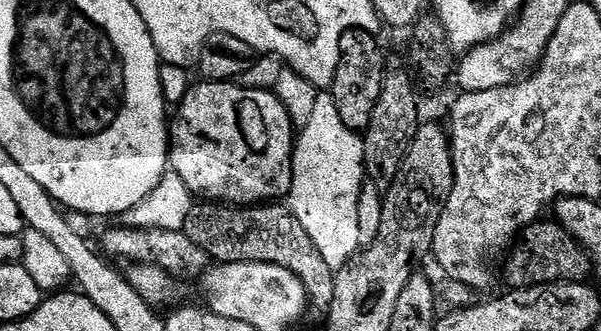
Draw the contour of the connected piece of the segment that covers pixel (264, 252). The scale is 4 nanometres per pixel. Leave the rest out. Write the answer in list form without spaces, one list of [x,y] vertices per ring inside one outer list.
[[[199,201],[189,209],[189,217],[185,217],[185,225],[182,230],[189,237],[189,241],[193,241],[193,245],[197,245],[206,255],[211,256],[215,263],[250,261],[252,263],[272,263],[289,269],[305,285],[310,306],[314,310],[315,307],[320,313],[331,310],[335,271],[329,265],[325,265],[325,257],[321,257],[321,253],[317,253],[317,245],[313,245],[309,233],[305,233],[305,225],[301,225],[301,221],[297,221],[290,206],[248,205],[236,207],[214,201]]]

